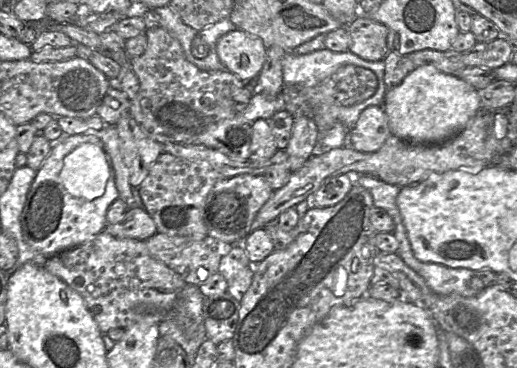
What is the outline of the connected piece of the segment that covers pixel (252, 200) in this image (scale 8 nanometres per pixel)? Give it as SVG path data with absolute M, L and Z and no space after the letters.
M238 175L219 180L211 189L205 205L204 222L208 240L232 247L242 244L252 232L251 225L262 206L274 193L263 175Z

